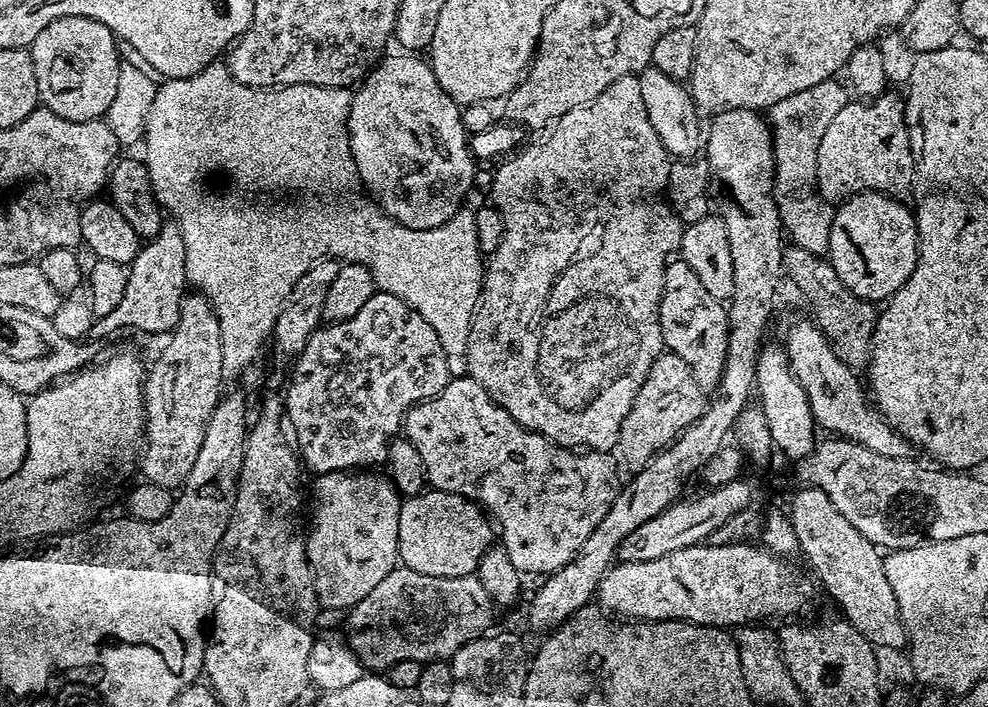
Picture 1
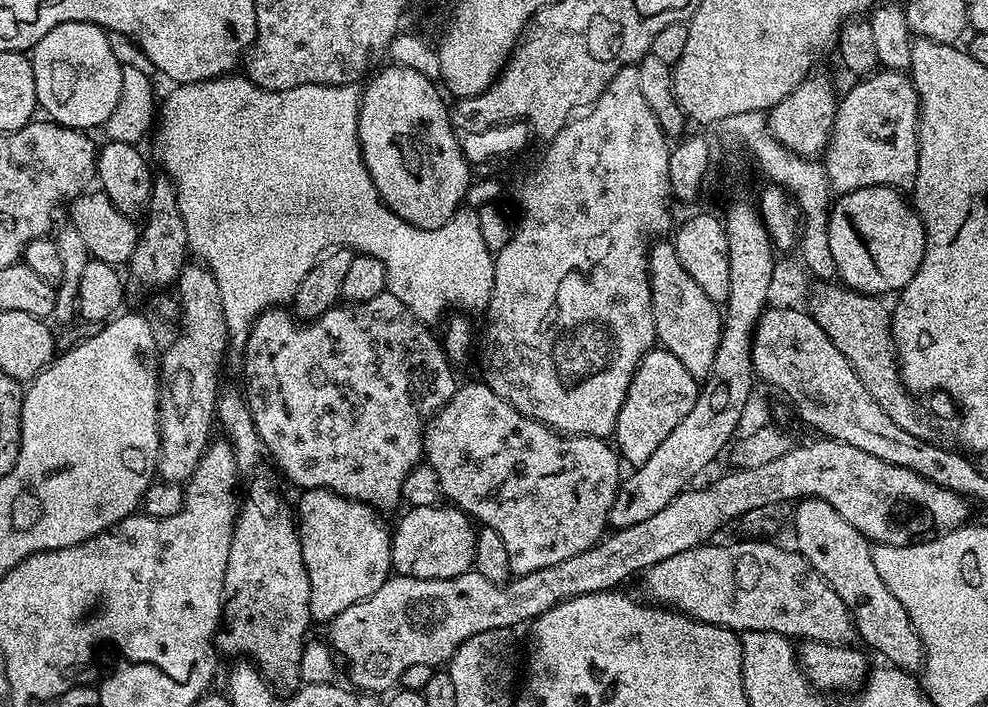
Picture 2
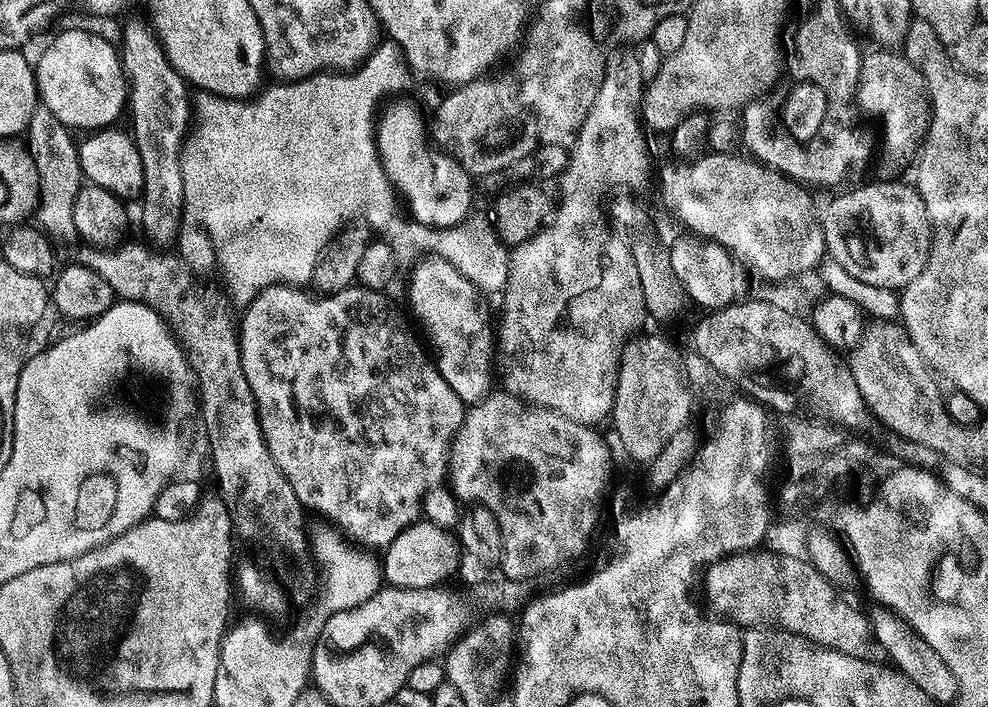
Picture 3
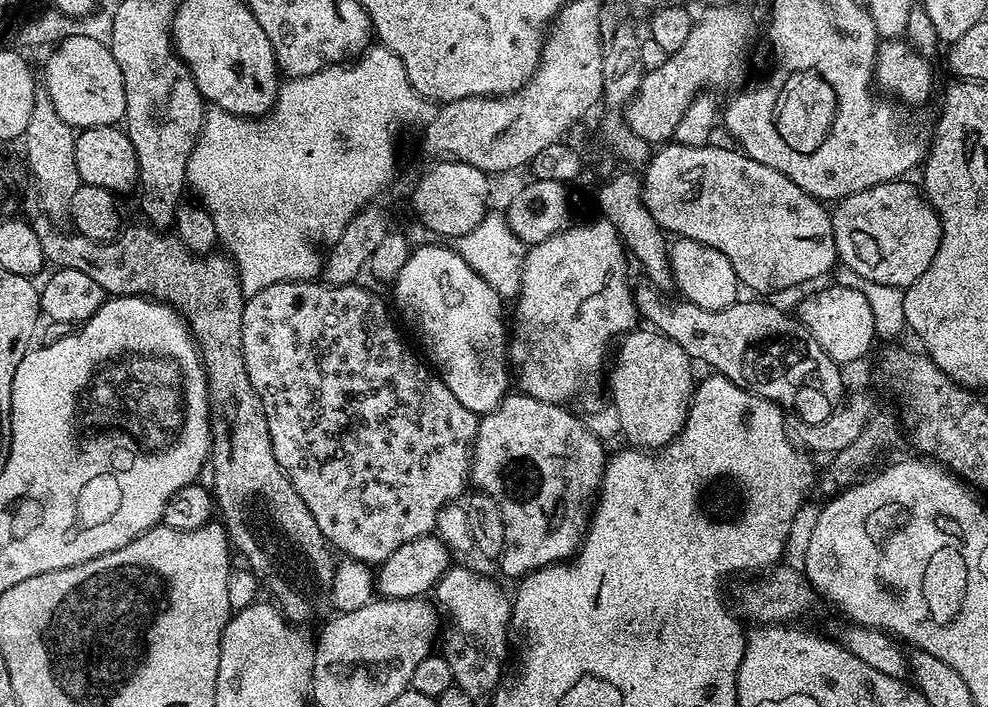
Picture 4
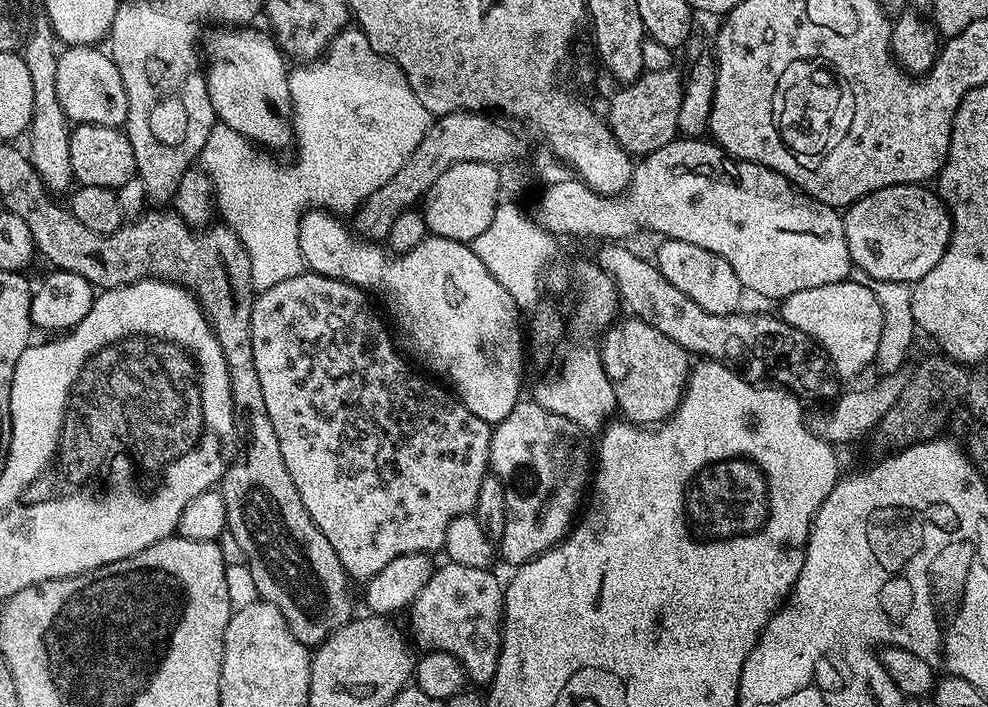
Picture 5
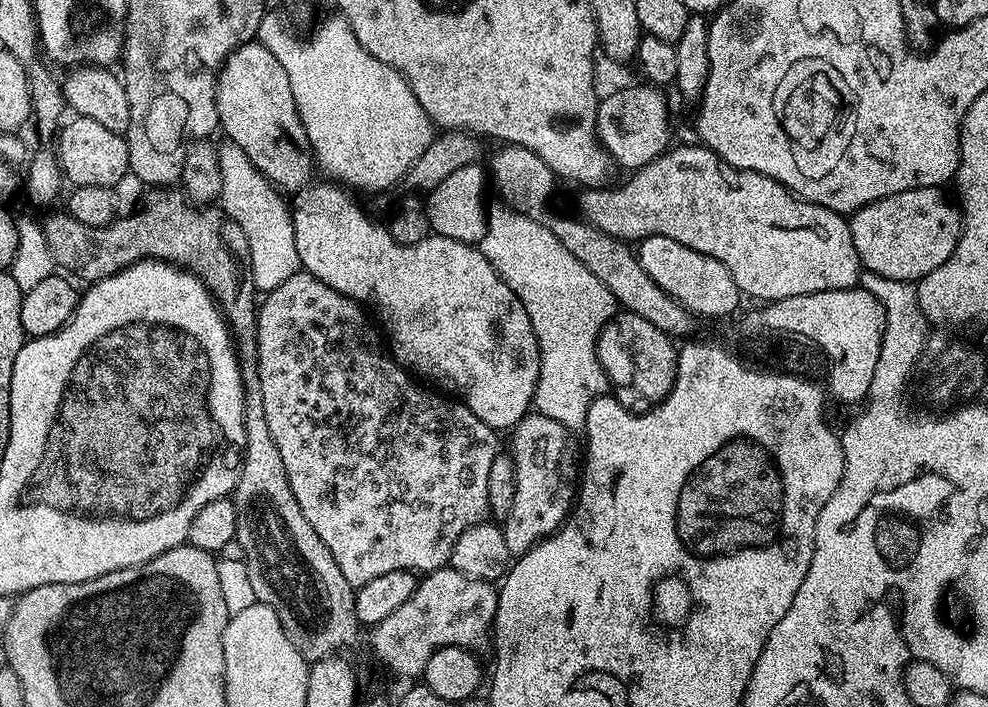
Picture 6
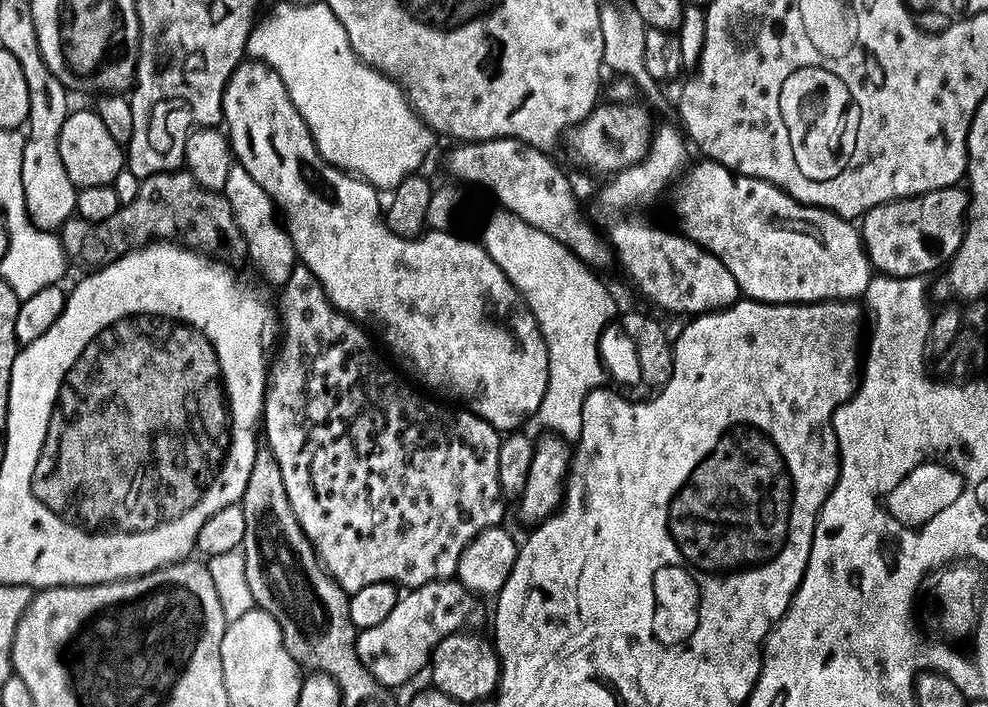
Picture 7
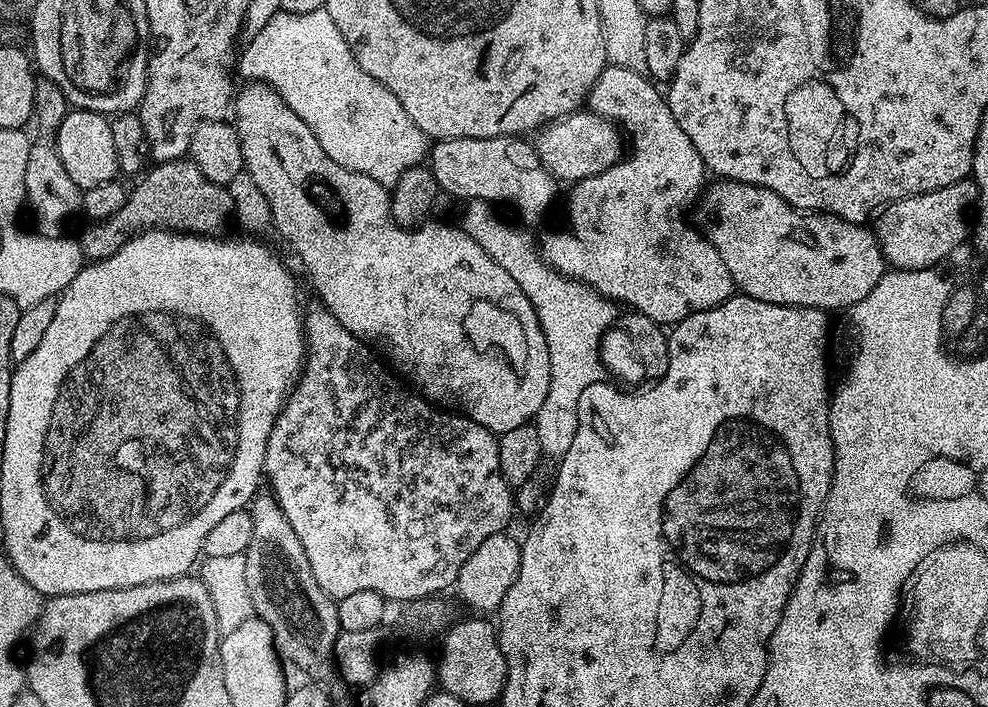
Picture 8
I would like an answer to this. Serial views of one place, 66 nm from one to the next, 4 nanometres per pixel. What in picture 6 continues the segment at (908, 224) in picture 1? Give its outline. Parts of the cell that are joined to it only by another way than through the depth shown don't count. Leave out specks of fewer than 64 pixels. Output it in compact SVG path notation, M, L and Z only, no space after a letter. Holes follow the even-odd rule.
M911 188L870 202L851 213L854 250L871 275L918 282L930 270L938 270L954 246L958 246L962 213L940 188Z

